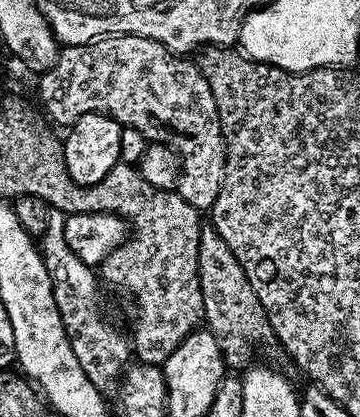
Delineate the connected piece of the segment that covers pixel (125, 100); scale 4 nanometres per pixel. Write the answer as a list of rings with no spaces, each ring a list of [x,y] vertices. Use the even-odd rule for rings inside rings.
[[[108,35],[90,41],[88,45],[68,45],[60,48],[59,57],[54,61],[48,69],[42,70],[39,81],[39,101],[42,112],[46,114],[52,122],[54,120],[62,127],[70,127],[74,125],[76,119],[86,113],[106,113],[108,117],[112,117],[118,121],[120,126],[128,125],[129,127],[137,127],[137,131],[141,131],[141,135],[145,135],[148,142],[167,145],[173,149],[179,156],[179,183],[177,191],[181,195],[181,199],[185,199],[185,203],[189,203],[194,209],[200,211],[210,210],[211,204],[217,199],[217,195],[221,191],[221,183],[225,179],[225,167],[227,166],[227,144],[223,141],[223,128],[219,122],[219,108],[215,102],[213,91],[209,87],[209,83],[203,78],[203,72],[199,70],[198,64],[191,65],[182,56],[176,55],[171,50],[165,48],[160,41],[154,41],[148,37],[132,37],[130,35]]]

